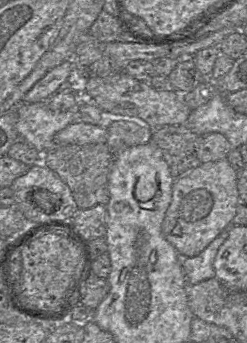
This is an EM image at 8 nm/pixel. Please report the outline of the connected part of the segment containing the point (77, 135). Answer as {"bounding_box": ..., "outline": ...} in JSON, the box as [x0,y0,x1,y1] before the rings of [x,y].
{"bounding_box":[54,120,107,146],"outline":[[[76,120],[55,134],[54,145],[65,146],[70,144],[85,145],[106,143],[107,137],[107,128]]]}

